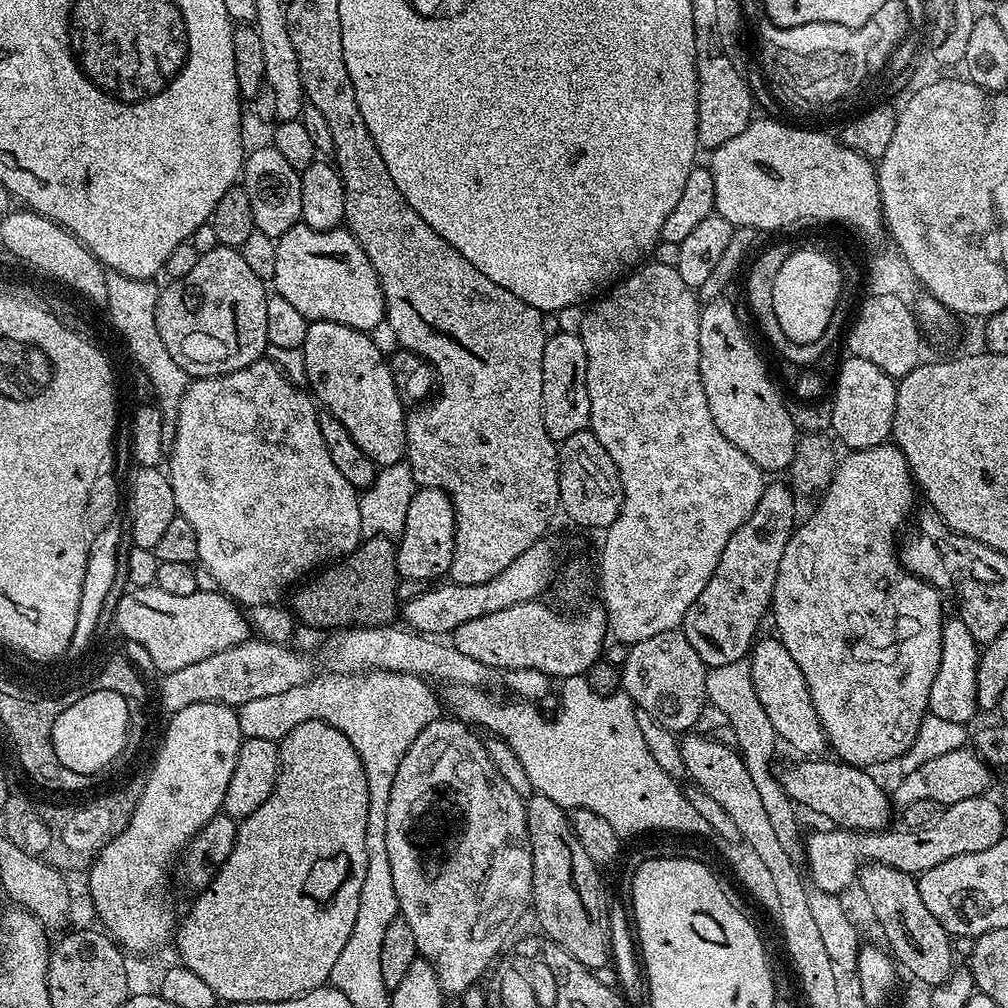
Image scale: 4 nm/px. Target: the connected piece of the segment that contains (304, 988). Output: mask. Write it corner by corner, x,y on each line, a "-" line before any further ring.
321,720
302,722
294,726
294,730
286,733
280,745
280,773
276,779
274,790
254,814
239,821
234,850
226,858
226,862
212,877
207,888
192,904
188,913
183,913
174,933
174,945
180,955
179,963
183,967
194,970
198,978
206,981
206,986
214,990
217,1001
229,1000
229,1005
238,1002
282,1002
292,1000
296,996
306,994
315,988
325,987
332,979
334,962
338,962
338,954
346,947
350,939
350,930
354,930
354,918
358,918
358,902
362,898
362,878
366,878
366,814
370,806
370,794
366,786
366,770
362,770
362,758
358,758
358,750
350,746
350,738
342,734
334,726

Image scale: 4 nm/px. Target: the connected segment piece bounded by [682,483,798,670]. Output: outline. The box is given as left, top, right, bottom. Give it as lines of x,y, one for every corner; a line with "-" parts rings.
769,483
762,498
758,498
758,506
754,506
754,514
750,514
750,518
746,518
746,522
742,522
734,534
730,534
730,542
726,542
726,550
722,550
722,558
718,558
718,566
714,574
710,574
710,582
706,582
706,590
702,590
702,594
690,602
690,610
686,610
684,615
682,631
686,634
686,642
690,642
698,658
702,658
705,668
711,670
718,666
730,666
730,662
738,662
749,655
761,631
760,623
766,620
772,607
778,562
782,562
782,554
786,554
786,542
790,542
798,524
796,501
797,497
787,483

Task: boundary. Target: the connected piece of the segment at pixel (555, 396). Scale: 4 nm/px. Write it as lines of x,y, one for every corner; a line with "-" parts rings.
561,331
545,339
542,358
542,414
550,438
557,442
589,427
590,394
586,390
586,346
582,346
579,335

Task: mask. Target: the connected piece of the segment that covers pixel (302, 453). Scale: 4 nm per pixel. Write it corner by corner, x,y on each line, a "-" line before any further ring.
267,358
256,360
250,366
234,370
230,374
193,379
178,406
174,446
166,456
166,475
174,490
176,511
179,516
186,518
186,522
190,522
190,526
194,526
194,535
198,538
198,561
202,568
213,576
213,582
219,591
241,606
252,609
259,604
277,603
284,591
287,593
293,585
315,573
321,566
343,560
345,556
355,552
362,543
364,531
358,489
350,486
346,478
342,478
338,466
334,466
330,459
330,450
326,450
326,442
322,442
322,430
318,426
319,417
317,401
301,385
289,382
283,372

